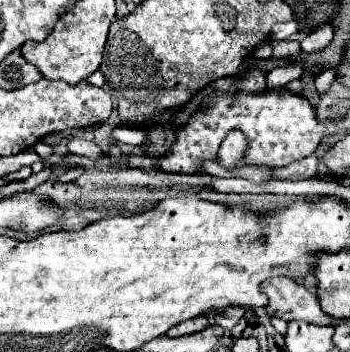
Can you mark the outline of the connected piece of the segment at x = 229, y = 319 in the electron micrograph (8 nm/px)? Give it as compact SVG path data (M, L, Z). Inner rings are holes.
M228 306L226 310L218 310L216 314L214 314L214 322L218 324L218 326L222 326L222 328L226 328L226 330L230 330L230 328L234 328L236 324L238 324L238 320L244 316L244 308L240 306Z

